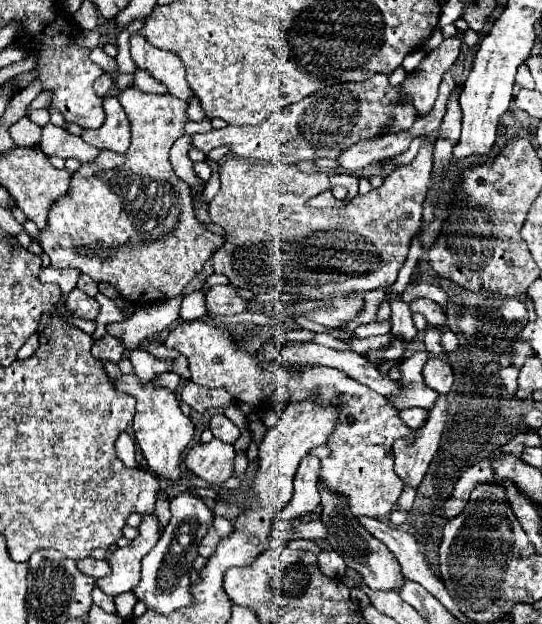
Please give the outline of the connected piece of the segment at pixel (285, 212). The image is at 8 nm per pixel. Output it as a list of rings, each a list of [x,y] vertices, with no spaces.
[[[427,140],[421,146],[417,158],[409,166],[393,170],[385,178],[383,186],[371,190],[365,196],[355,196],[345,206],[331,210],[319,210],[307,204],[307,200],[329,189],[338,200],[345,199],[347,190],[342,186],[331,187],[329,176],[325,172],[303,172],[293,164],[247,164],[247,160],[241,158],[227,158],[219,166],[219,194],[209,202],[211,222],[219,224],[225,230],[225,244],[213,254],[213,270],[217,274],[225,274],[231,286],[245,288],[253,294],[269,292],[275,286],[321,286],[327,294],[343,296],[349,292],[365,292],[379,286],[391,286],[407,258],[409,242],[421,226],[421,204],[429,190],[433,152],[435,140]]]

